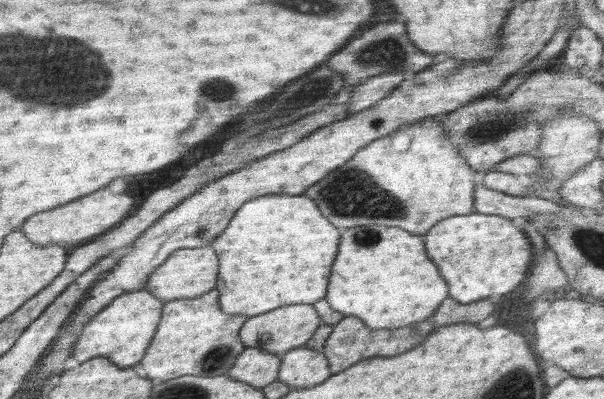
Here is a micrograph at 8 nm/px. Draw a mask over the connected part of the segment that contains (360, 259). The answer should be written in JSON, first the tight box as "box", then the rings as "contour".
{"box":[325,226,448,330],"contour":[[[360,226],[342,232],[325,298],[335,312],[362,319],[372,330],[422,322],[448,298],[448,284],[424,250],[424,238],[388,226]]]}

